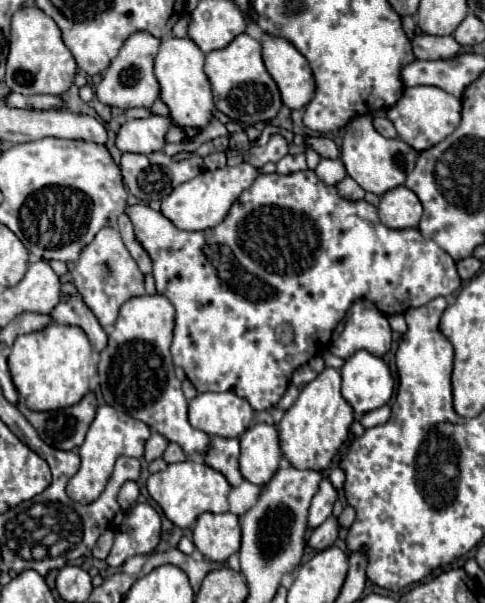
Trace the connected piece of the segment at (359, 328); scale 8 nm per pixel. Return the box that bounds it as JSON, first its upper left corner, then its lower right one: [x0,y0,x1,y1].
[330,299,392,359]

